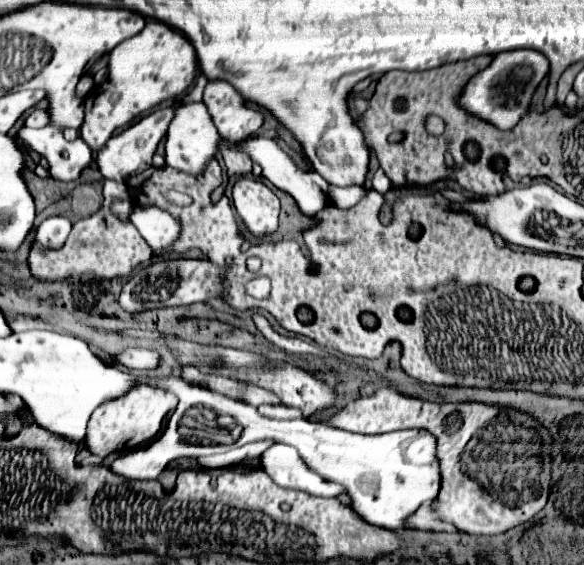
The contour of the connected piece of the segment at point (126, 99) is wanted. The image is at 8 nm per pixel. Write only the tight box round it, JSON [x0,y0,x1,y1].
[80,23,194,151]

